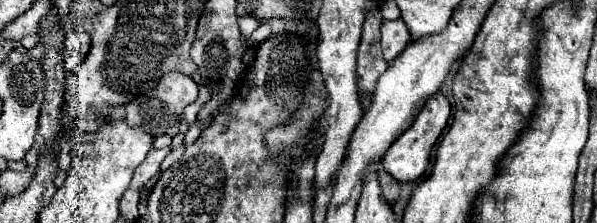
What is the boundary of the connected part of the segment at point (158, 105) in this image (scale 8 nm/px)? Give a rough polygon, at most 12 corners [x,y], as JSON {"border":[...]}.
{"border":[[164,74],[124,106],[128,126],[152,138],[178,134],[178,118],[198,98],[186,74]]}

